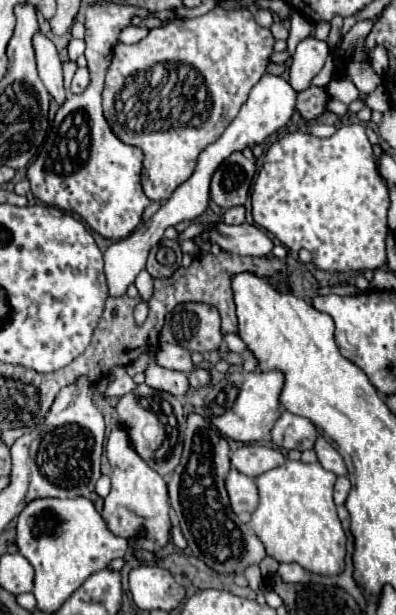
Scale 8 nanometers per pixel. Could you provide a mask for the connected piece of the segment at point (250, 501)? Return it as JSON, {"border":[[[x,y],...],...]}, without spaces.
{"border":[[[230,468],[226,474],[226,490],[230,496],[232,510],[238,512],[252,512],[254,506],[258,506],[258,490],[254,484],[254,478],[238,472],[236,468]]]}

